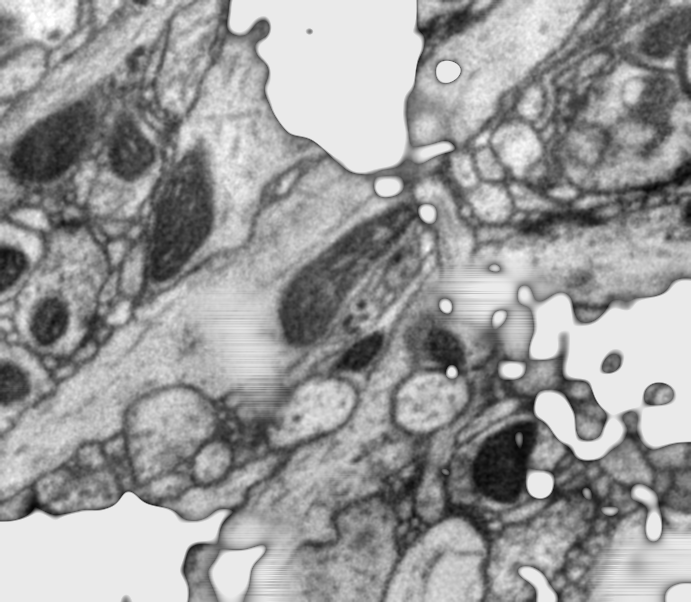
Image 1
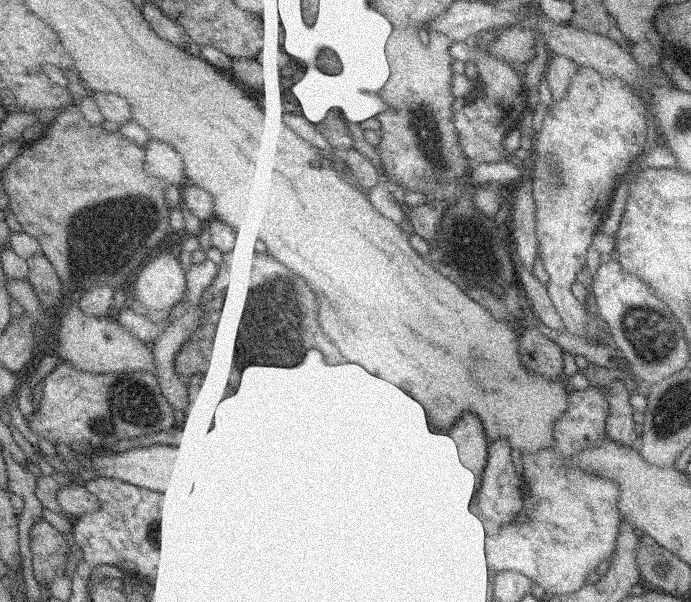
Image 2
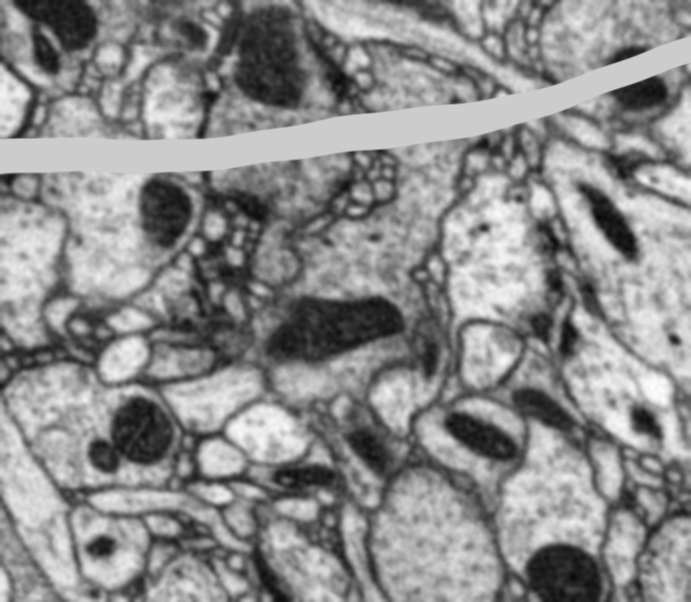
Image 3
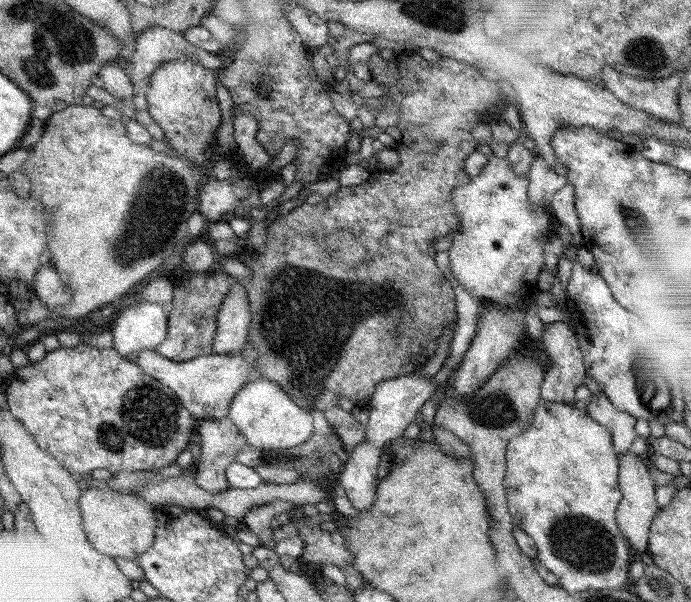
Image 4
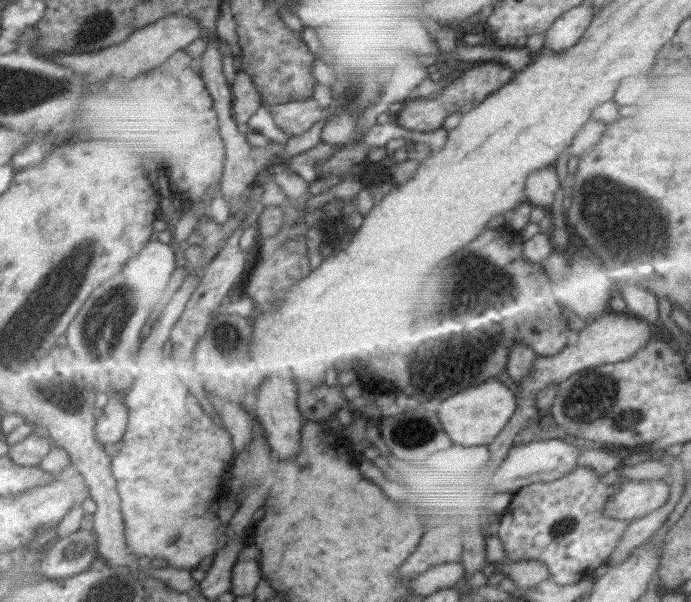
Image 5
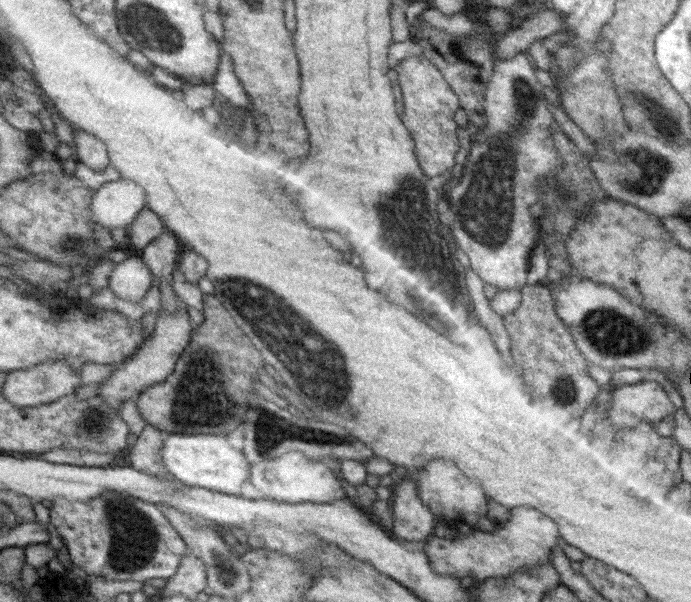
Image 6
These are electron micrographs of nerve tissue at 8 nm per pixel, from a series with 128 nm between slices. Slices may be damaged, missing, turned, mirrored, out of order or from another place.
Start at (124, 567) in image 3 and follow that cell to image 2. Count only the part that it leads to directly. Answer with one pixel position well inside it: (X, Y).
(74, 500)

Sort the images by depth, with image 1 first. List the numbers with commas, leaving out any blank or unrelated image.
1, 6, 2, 5, 4, 3

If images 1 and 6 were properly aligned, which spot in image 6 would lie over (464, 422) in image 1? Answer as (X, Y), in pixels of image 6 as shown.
(163, 488)

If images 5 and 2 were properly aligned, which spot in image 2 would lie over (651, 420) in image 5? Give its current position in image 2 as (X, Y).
(77, 429)

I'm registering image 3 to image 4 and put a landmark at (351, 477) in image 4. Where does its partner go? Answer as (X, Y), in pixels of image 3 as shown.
(341, 501)

